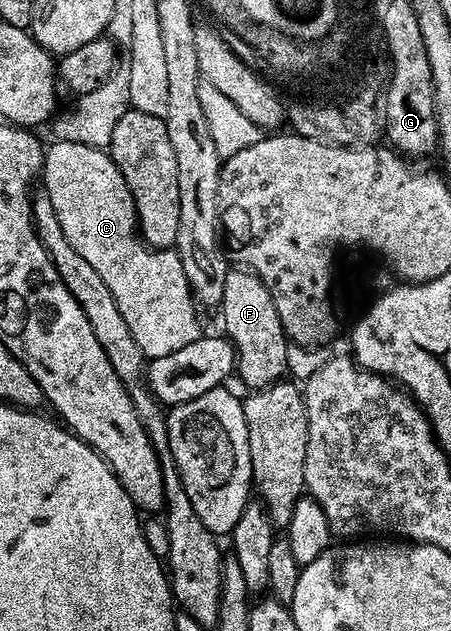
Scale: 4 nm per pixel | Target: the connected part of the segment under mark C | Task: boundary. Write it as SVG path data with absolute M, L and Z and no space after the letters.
M55 139L53 143L45 149L40 180L46 183L44 190L56 210L56 218L60 218L60 230L112 290L112 298L116 298L136 346L155 360L197 340L204 328L198 325L199 309L190 293L188 278L184 278L178 253L155 250L140 239L134 199L109 151L67 140Z

